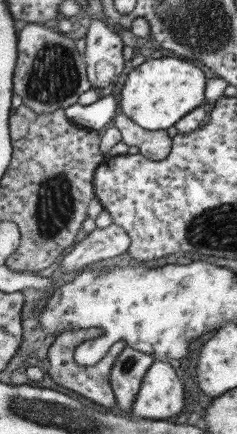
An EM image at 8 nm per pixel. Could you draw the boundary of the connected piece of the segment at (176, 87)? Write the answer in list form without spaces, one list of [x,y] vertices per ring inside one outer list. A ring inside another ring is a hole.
[[[176,57],[148,59],[125,73],[118,84],[120,112],[144,130],[166,130],[185,114],[206,102],[204,72]]]

